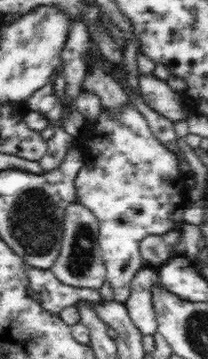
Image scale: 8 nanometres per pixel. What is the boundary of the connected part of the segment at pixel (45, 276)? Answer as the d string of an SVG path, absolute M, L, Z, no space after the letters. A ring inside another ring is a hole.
M27 267L27 276L30 291L40 294L41 306L52 316L78 302L103 301L98 290L64 285L47 269Z

